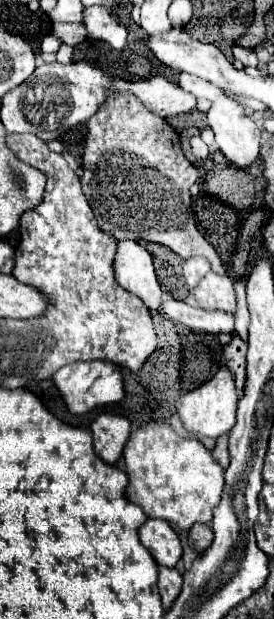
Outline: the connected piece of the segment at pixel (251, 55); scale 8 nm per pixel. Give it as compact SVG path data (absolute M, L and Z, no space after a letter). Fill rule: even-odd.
M234 45L232 47L232 53L234 56L233 66L237 70L243 70L242 66L250 66L257 67L258 66L258 58L253 49L245 48L240 45ZM239 49L241 52L234 53L234 50Z

